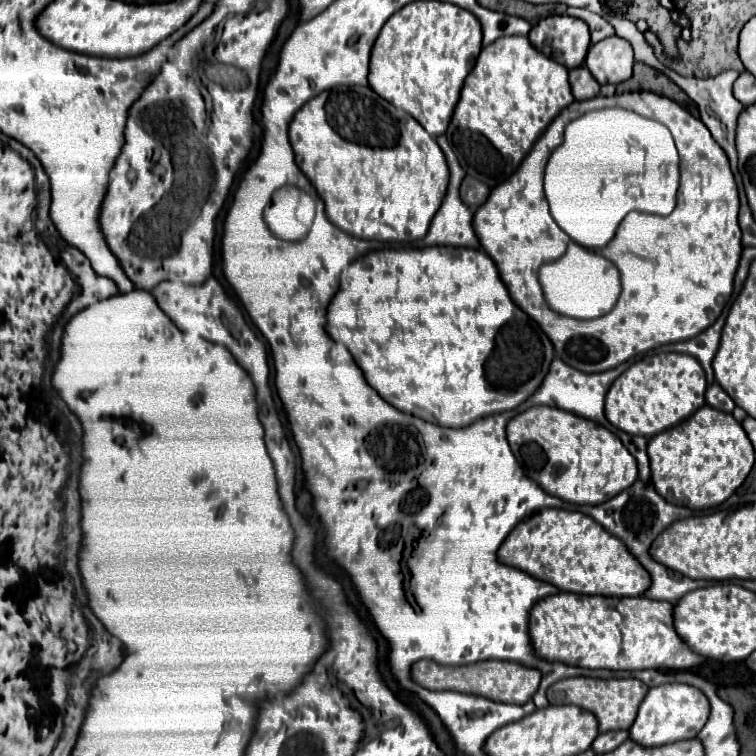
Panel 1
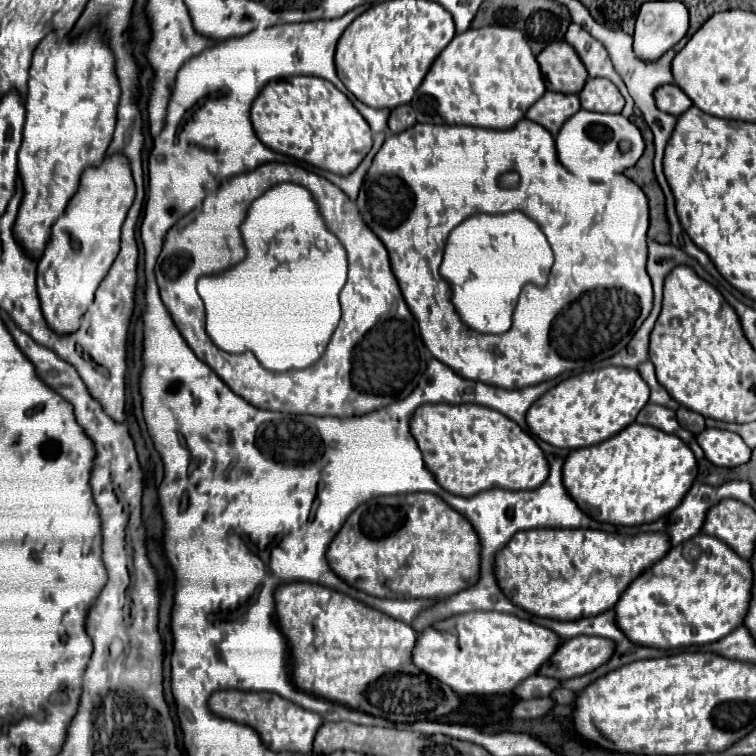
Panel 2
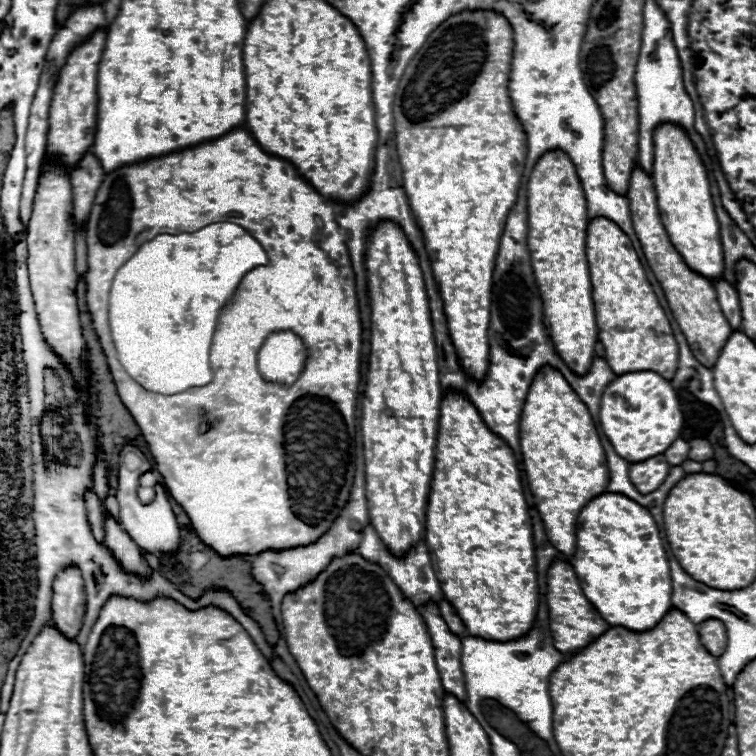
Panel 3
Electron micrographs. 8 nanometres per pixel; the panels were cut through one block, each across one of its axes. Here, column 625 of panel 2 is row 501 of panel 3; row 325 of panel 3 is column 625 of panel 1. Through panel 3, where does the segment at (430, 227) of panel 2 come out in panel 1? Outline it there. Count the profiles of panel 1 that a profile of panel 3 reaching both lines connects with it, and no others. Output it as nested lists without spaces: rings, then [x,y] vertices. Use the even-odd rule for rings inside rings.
[[[636,90],[612,98],[596,96],[592,100],[576,100],[564,108],[522,160],[512,178],[490,192],[486,204],[476,210],[472,224],[480,244],[496,262],[512,300],[548,334],[556,356],[580,372],[604,372],[656,346],[698,336],[704,328],[716,322],[734,290],[734,276],[742,252],[738,210],[738,188],[728,156],[710,136],[704,122],[694,118],[674,100],[654,92]],[[608,106],[632,110],[670,128],[682,160],[678,204],[670,216],[630,212],[622,220],[612,244],[602,248],[602,256],[620,272],[620,300],[608,316],[596,320],[572,320],[552,312],[552,308],[544,304],[544,290],[536,276],[538,268],[560,258],[570,242],[548,212],[548,202],[542,190],[544,166],[552,150],[562,144],[562,132],[570,120],[588,110]]]

